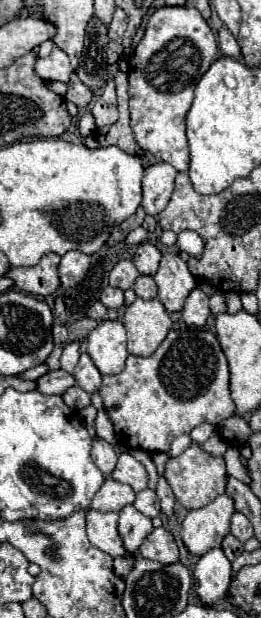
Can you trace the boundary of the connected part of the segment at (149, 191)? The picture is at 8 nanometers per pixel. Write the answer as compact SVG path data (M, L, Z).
M156 163L146 169L142 179L142 207L146 213L156 215L168 205L176 175L178 171L168 163Z

